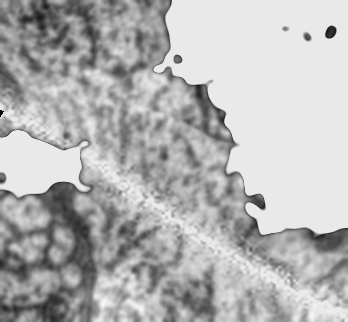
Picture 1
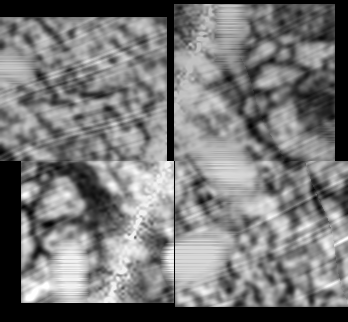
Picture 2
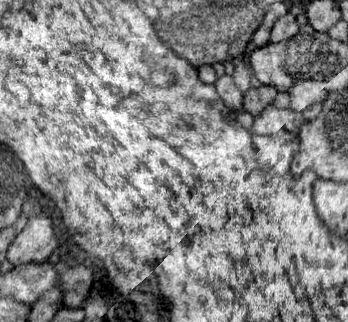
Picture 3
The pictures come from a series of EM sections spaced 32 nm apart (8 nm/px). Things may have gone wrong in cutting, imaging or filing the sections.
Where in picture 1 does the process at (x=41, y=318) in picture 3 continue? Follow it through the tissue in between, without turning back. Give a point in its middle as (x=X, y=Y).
(x=31, y=250)

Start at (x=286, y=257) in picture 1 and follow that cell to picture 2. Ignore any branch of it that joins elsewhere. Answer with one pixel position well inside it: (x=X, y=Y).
(x=288, y=133)

